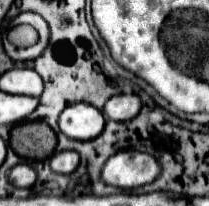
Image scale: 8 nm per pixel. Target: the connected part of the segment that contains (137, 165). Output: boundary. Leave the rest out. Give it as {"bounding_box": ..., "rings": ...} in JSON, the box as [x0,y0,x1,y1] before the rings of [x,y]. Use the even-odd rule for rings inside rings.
{"bounding_box":[102,152,160,188],"rings":[[[118,152],[102,168],[102,178],[110,186],[138,188],[160,176],[160,162],[146,152]]]}

